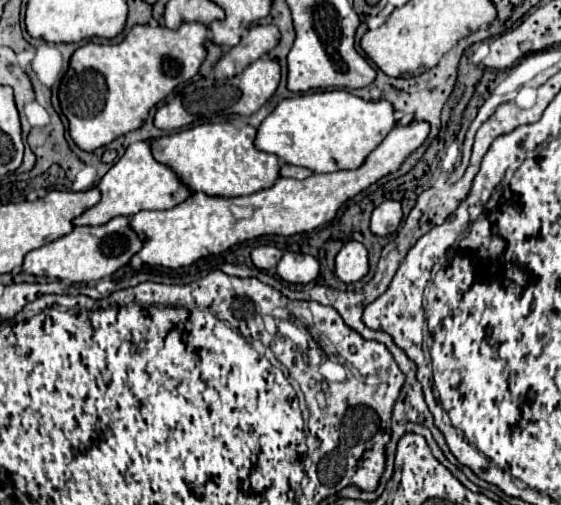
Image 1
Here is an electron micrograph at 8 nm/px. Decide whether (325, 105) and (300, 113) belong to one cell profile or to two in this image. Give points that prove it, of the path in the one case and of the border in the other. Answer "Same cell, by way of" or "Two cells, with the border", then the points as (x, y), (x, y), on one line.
Same cell, by way of (317, 119)

